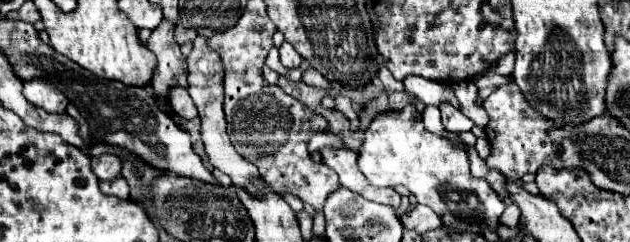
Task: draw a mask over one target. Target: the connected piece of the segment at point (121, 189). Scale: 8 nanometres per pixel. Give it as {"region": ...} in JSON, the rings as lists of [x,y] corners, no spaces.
{"region":[[[116,176],[116,180],[110,180],[110,182],[100,182],[100,190],[104,194],[112,194],[118,198],[130,196],[130,188],[128,188],[128,182],[124,180],[124,176]]]}

